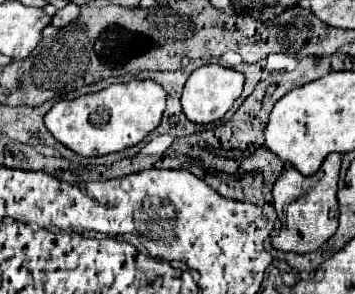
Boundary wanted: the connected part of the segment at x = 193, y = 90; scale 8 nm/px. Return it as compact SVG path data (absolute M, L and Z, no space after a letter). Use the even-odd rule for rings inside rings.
M204 65L204 67L196 69L184 85L184 91L180 97L182 111L188 117L188 121L192 121L192 123L198 123L198 125L214 123L214 121L222 119L224 113L234 105L234 101L242 93L242 87L244 87L242 73L228 69L228 67L222 67L222 65Z

